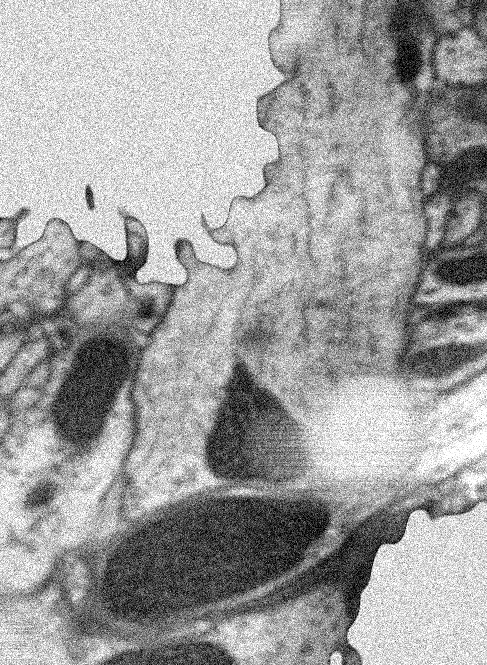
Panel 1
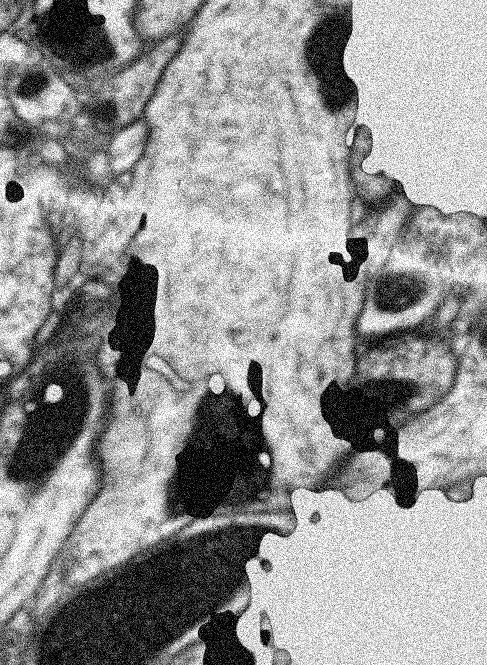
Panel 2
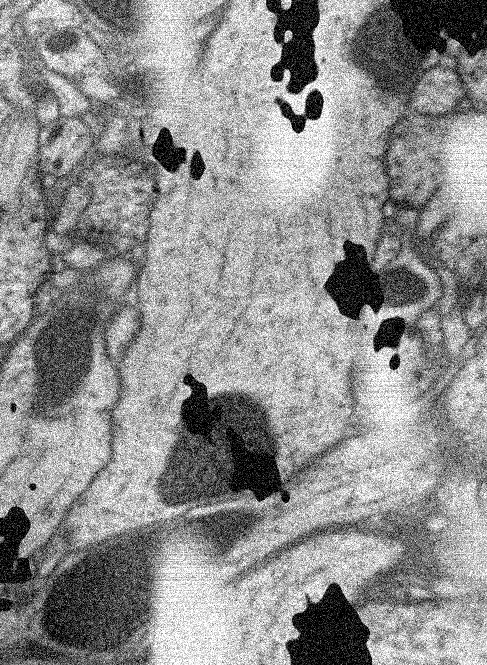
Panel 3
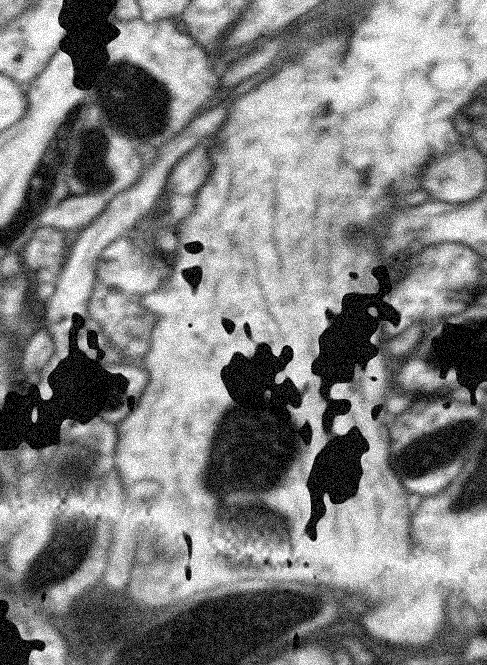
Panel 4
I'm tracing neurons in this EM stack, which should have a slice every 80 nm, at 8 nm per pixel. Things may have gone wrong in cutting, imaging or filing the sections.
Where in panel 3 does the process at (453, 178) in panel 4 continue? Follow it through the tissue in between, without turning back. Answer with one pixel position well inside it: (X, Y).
(438, 94)

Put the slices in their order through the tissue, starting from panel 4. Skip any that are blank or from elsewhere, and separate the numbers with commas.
4, 1, 2, 3

